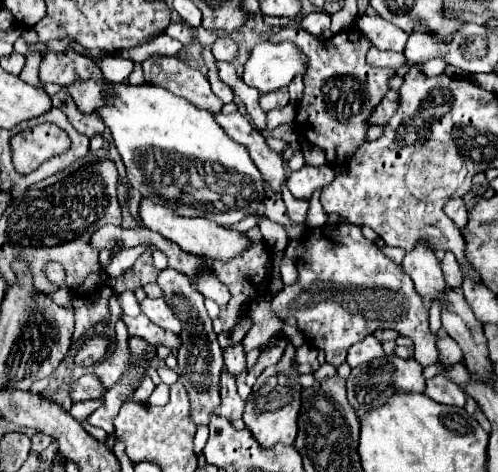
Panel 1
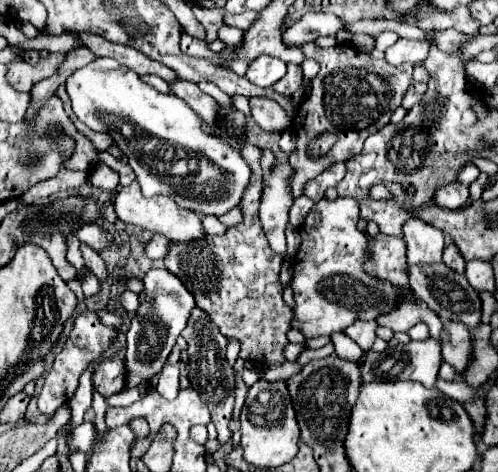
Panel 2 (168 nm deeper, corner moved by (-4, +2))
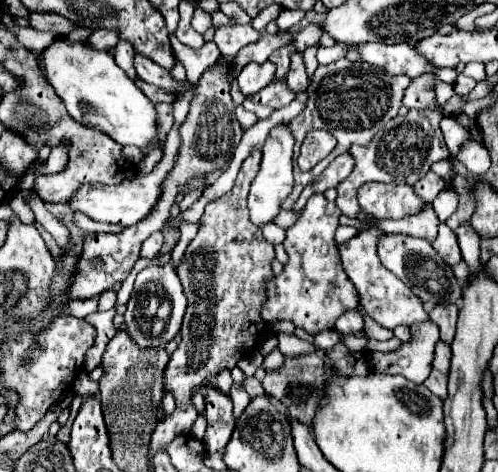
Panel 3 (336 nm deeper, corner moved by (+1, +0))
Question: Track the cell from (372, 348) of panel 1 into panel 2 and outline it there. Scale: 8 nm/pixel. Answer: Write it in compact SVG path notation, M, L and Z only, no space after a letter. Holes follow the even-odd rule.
M356 321L346 329L346 335L352 337L364 351L368 351L372 341L376 339L376 327L376 321Z

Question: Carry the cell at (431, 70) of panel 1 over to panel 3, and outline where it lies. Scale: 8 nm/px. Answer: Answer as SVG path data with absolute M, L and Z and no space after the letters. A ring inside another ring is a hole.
M459 75L459 79L457 79L457 85L455 85L455 91L459 93L459 95L467 95L473 87L477 85L477 81L475 79L471 79L471 77L465 77L465 75Z

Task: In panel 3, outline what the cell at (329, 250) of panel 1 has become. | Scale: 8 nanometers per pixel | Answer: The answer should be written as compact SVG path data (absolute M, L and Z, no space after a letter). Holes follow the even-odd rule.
M315 193L307 201L299 221L287 229L283 247L289 255L289 263L283 273L275 275L267 285L269 299L263 305L263 319L267 319L267 323L291 321L309 335L317 335L325 329L333 329L335 321L345 311L359 307L359 293L341 265L339 245L335 241L339 217L339 207L333 201L327 201L321 193Z

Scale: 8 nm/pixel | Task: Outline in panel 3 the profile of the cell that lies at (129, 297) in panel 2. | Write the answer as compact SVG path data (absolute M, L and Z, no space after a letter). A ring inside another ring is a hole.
M111 289L111 291L105 291L101 297L99 297L99 311L109 311L113 309L117 303L117 293Z

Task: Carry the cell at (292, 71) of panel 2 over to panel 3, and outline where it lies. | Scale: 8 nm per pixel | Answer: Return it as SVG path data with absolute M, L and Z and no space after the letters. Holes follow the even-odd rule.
M283 47L283 49L279 49L279 51L275 51L275 55L271 55L271 59L269 61L273 61L275 65L277 65L277 73L275 73L275 79L279 79L279 81L285 81L285 77L287 77L287 73L289 73L289 49L287 47Z

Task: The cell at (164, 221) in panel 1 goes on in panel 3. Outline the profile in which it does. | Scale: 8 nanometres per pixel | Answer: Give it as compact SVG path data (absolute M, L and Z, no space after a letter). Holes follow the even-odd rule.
M194 84L187 93L183 94L181 99L177 99L173 103L174 108L174 125L167 135L167 147L165 147L165 153L163 153L163 159L157 163L157 167L149 173L149 175L137 175L133 179L125 179L123 183L119 185L83 185L75 197L71 199L71 207L75 211L81 211L85 215L89 215L91 219L99 221L99 223L113 223L113 225L119 225L119 227L131 227L131 225L137 225L141 223L157 205L159 201L159 193L161 193L161 187L163 187L163 179L167 175L167 171L171 171L173 163L175 163L175 155L178 153L178 149L181 143L179 128L185 121L189 109L190 102L193 98L193 93L197 88L197 84Z

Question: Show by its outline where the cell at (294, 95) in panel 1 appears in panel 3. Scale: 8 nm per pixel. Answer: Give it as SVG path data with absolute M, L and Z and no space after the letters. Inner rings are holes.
M336 43L332 47L319 48L316 57L319 64L327 65L329 63L332 63L333 61L343 58L344 53L346 53L347 50L354 50L356 49L356 47L357 46L353 44Z

